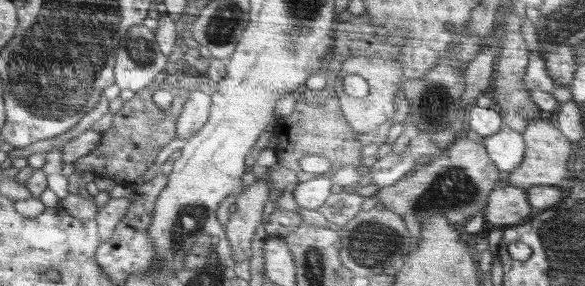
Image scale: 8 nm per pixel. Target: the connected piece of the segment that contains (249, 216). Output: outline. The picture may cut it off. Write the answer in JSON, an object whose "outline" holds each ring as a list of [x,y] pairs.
{"outline":[[[259,179],[236,197],[237,209],[230,214],[226,234],[236,263],[250,262],[251,240],[262,224],[265,202],[269,198],[269,179]]]}

